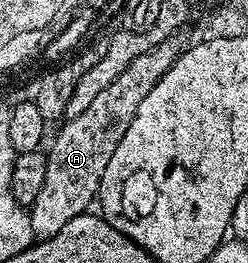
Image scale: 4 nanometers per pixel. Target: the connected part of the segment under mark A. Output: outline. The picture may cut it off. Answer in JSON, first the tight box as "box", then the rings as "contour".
{"box":[27,35,183,239],"contour":[[[174,35],[163,43],[151,47],[139,59],[111,83],[111,87],[103,87],[95,100],[83,111],[83,115],[68,118],[60,126],[53,146],[48,146],[47,173],[44,176],[42,190],[36,196],[33,205],[28,206],[27,212],[31,219],[34,238],[44,239],[63,231],[71,219],[94,204],[101,188],[103,171],[107,171],[107,163],[111,163],[111,155],[115,155],[115,147],[119,147],[119,139],[127,135],[127,127],[131,127],[131,119],[139,111],[139,103],[151,95],[151,87],[167,75],[167,71],[176,63],[183,52],[182,38]]]}

